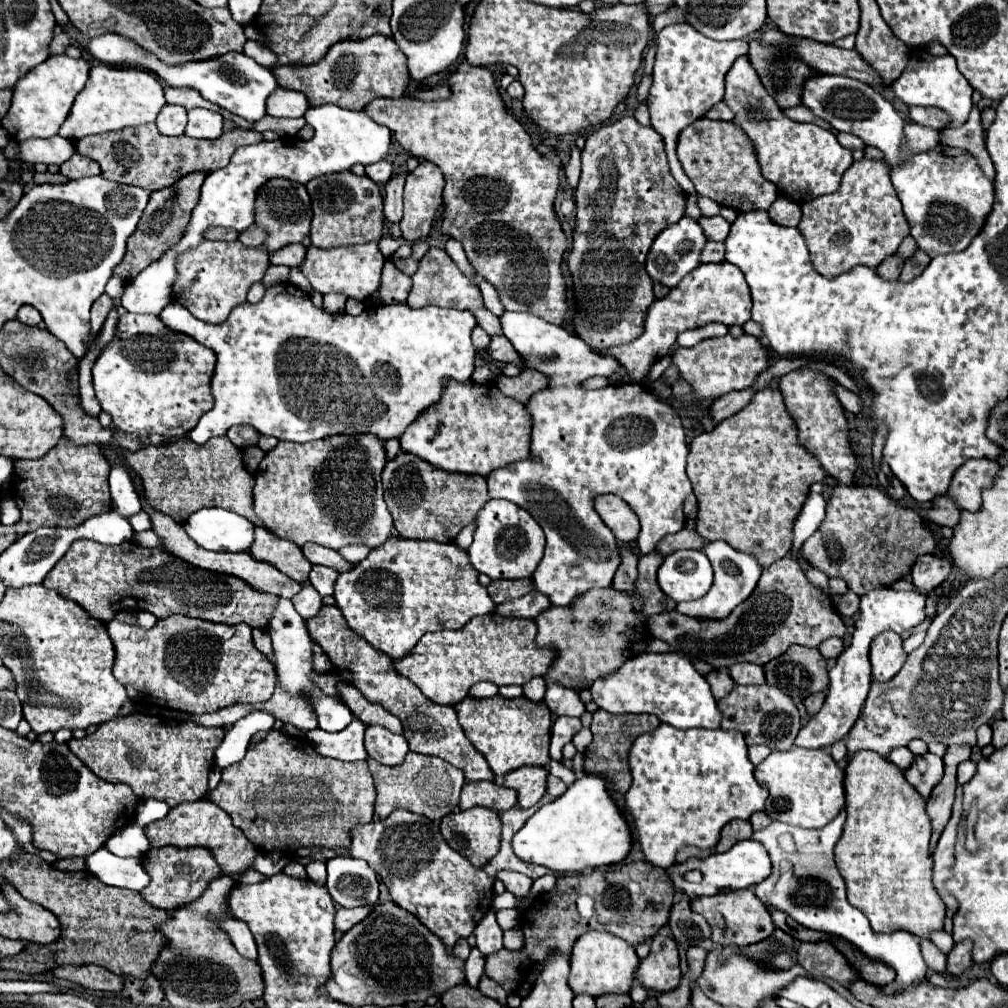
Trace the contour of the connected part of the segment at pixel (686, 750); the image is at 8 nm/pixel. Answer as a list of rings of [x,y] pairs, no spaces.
[[[661,723],[657,729],[643,733],[635,739],[629,753],[629,765],[633,785],[625,795],[627,809],[633,817],[641,849],[649,863],[655,867],[671,867],[675,853],[683,845],[695,845],[701,849],[715,847],[719,831],[733,819],[749,819],[761,811],[769,791],[755,781],[755,765],[747,757],[747,743],[737,731],[723,729],[675,729]]]

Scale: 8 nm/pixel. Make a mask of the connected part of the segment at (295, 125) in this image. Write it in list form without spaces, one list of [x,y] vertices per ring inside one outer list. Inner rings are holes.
[[[265,115],[259,123],[255,123],[251,129],[263,133],[267,130],[275,131],[279,133],[281,137],[283,135],[297,135],[297,131],[305,125],[305,117],[299,118],[276,118],[270,115]]]

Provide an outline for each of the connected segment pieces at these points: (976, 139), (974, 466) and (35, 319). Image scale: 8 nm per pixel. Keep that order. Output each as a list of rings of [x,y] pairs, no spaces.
[[[973,105],[969,119],[965,121],[965,125],[957,127],[957,129],[943,129],[939,133],[941,143],[945,145],[955,145],[955,147],[965,147],[969,149],[973,155],[977,155],[981,171],[985,171],[985,175],[989,177],[989,181],[995,179],[995,169],[991,163],[991,157],[985,149],[985,139],[983,139],[983,127],[981,127],[981,109],[979,105]]]
[[[969,459],[953,475],[949,495],[961,511],[977,511],[981,509],[981,491],[993,485],[997,473],[999,465],[995,461]]]
[[[23,305],[17,313],[17,321],[25,323],[25,325],[39,325],[41,323],[41,313],[31,305]]]

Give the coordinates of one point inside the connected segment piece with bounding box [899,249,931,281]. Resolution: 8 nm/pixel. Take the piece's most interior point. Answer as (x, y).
(914, 266)

